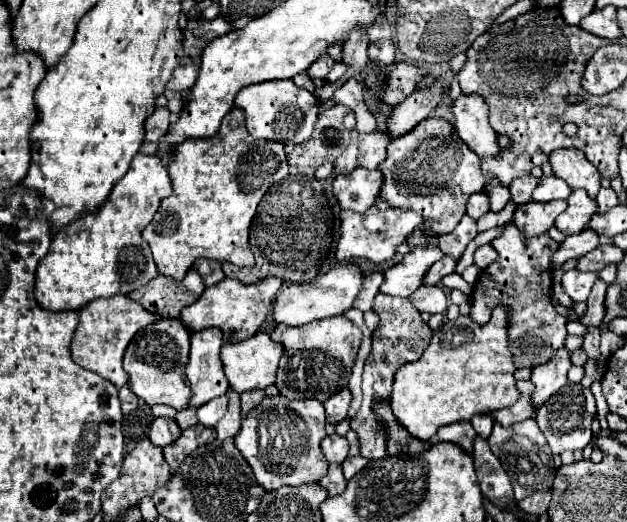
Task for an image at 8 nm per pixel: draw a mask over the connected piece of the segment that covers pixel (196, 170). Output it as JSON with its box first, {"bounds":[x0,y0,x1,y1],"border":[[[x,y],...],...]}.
{"bounds":[142,110,288,282],"border":[[[232,110],[228,118],[222,120],[222,126],[214,138],[186,140],[180,146],[176,146],[172,156],[174,160],[168,166],[168,174],[172,180],[172,194],[162,200],[154,220],[142,232],[144,240],[150,244],[158,272],[180,282],[184,280],[186,272],[198,258],[232,262],[236,266],[254,266],[254,254],[248,246],[250,224],[268,188],[288,176],[284,146],[276,142],[254,144],[254,138],[248,134],[244,124],[244,112]]]}

